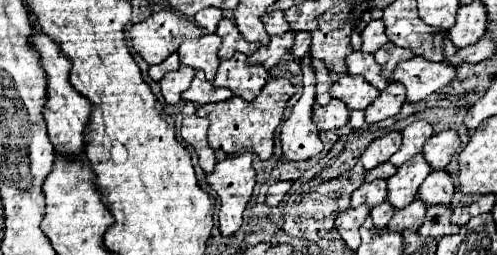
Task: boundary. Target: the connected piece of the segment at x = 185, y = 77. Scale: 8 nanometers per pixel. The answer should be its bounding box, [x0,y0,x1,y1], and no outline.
[159,65,195,105]

